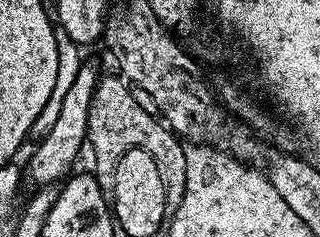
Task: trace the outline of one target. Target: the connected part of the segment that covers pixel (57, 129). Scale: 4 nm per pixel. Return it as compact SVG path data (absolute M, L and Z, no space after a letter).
M84 56L79 63L79 70L76 78L73 79L69 92L65 94L65 99L61 103L61 111L57 115L57 123L53 123L53 131L49 131L38 142L39 145L31 153L31 158L25 164L26 176L32 177L39 187L47 187L56 181L62 182L64 178L72 172L71 164L79 157L79 152L84 152L87 141L87 124L89 123L89 107L95 94L96 87L99 86L101 70L99 61L95 57Z

